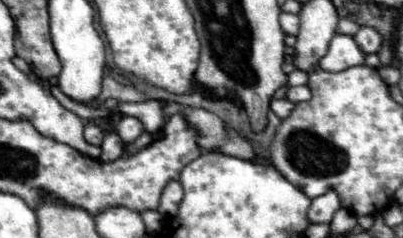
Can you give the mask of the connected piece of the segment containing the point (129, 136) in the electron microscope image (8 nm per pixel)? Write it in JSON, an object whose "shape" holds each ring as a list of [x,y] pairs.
{"shape":[[[124,116],[124,118],[120,120],[120,124],[116,126],[116,132],[118,132],[118,136],[122,138],[124,144],[130,144],[130,142],[134,142],[134,140],[142,134],[142,124],[140,124],[138,118]]]}

